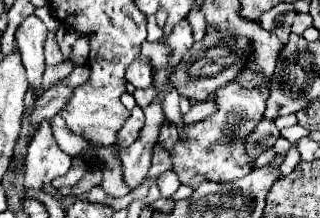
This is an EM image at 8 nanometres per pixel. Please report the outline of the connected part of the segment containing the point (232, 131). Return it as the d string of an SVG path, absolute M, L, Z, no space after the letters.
M229 82L227 86L219 88L217 94L217 112L201 122L185 126L185 140L175 144L175 174L179 176L181 184L187 184L191 188L197 188L205 180L213 182L231 182L237 178L247 176L255 160L247 158L245 152L245 140L251 130L263 120L265 112L265 102L269 98L269 88L267 86L257 86L257 88L245 88L237 82Z

